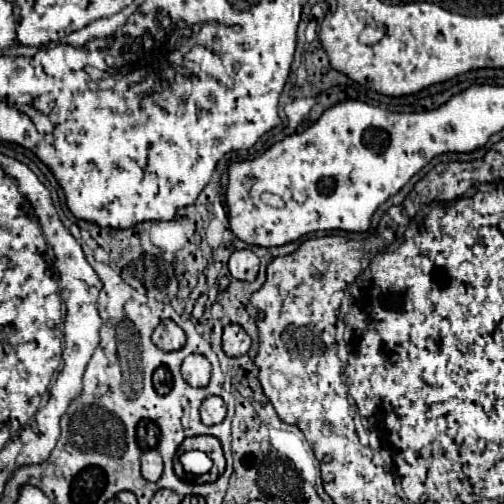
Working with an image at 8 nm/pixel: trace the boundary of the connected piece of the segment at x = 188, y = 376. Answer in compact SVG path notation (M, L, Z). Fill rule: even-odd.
M188 355L182 363L182 377L192 387L206 387L210 383L210 361L204 355Z

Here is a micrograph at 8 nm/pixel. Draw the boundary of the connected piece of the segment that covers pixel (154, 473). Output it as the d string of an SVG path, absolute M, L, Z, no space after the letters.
M156 449L142 453L142 477L156 483L162 475L162 457Z

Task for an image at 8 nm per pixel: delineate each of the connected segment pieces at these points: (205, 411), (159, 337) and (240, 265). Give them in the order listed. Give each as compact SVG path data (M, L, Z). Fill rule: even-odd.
M208 397L204 399L202 407L200 407L200 417L202 417L202 423L204 425L216 425L216 423L222 423L224 417L226 417L226 405L220 397Z
M170 319L162 321L154 333L152 333L152 343L162 349L162 351L178 351L180 347L184 347L186 343L186 335L184 331Z
M244 249L244 251L232 253L232 257L228 261L228 267L230 267L230 273L232 273L234 279L254 281L256 275L258 275L260 261L258 261L258 257L250 249Z

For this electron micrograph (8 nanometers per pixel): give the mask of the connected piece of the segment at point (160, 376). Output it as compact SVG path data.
M158 367L154 371L154 389L158 395L168 395L172 389L172 375L168 371L168 367Z

